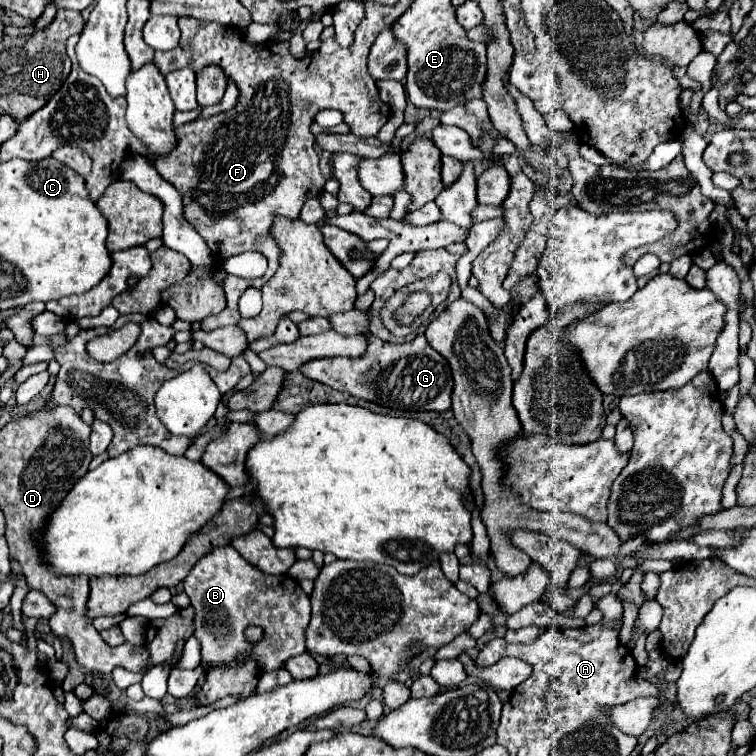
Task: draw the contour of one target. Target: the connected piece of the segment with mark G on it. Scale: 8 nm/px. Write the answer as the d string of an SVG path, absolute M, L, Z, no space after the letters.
M367 334L367 350L363 356L309 360L299 370L311 380L317 380L335 390L349 392L355 398L369 400L391 410L445 412L451 408L451 368L447 360L427 344L423 334L417 334L411 342L405 344L383 342Z

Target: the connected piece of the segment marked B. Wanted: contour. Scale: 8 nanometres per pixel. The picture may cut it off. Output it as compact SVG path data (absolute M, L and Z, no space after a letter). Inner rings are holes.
M219 546L213 548L209 554L205 554L187 574L183 580L185 592L191 598L191 606L195 608L195 636L201 642L201 660L205 662L205 670L221 666L221 662L231 662L239 652L251 650L251 660L259 664L261 670L277 670L283 668L285 660L297 654L303 654L307 650L305 646L305 630L311 616L311 604L309 596L301 590L297 580L291 580L291 576L267 576L253 568L249 562L243 560L243 556L233 546ZM247 626L261 626L265 632L265 638L257 644L249 644L243 636Z

